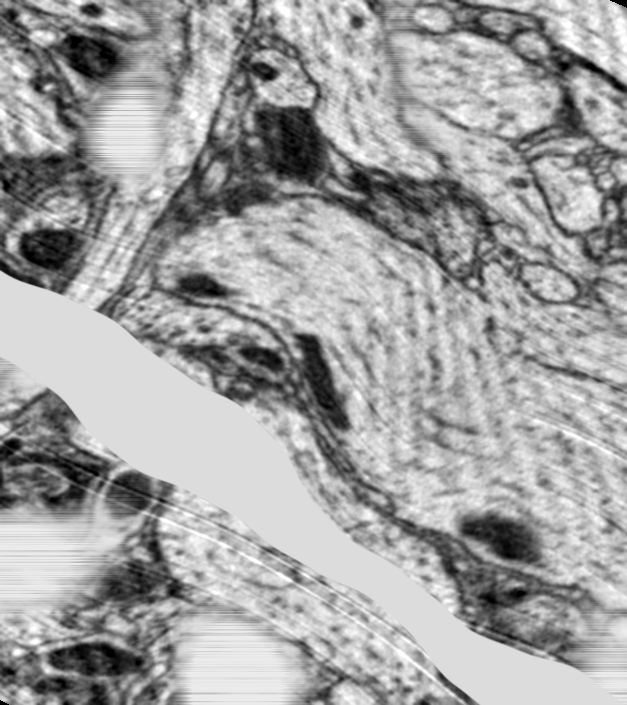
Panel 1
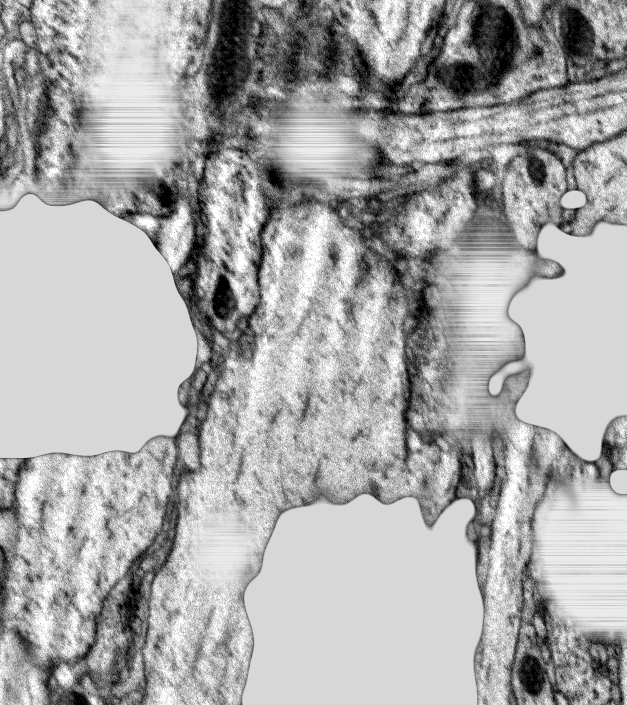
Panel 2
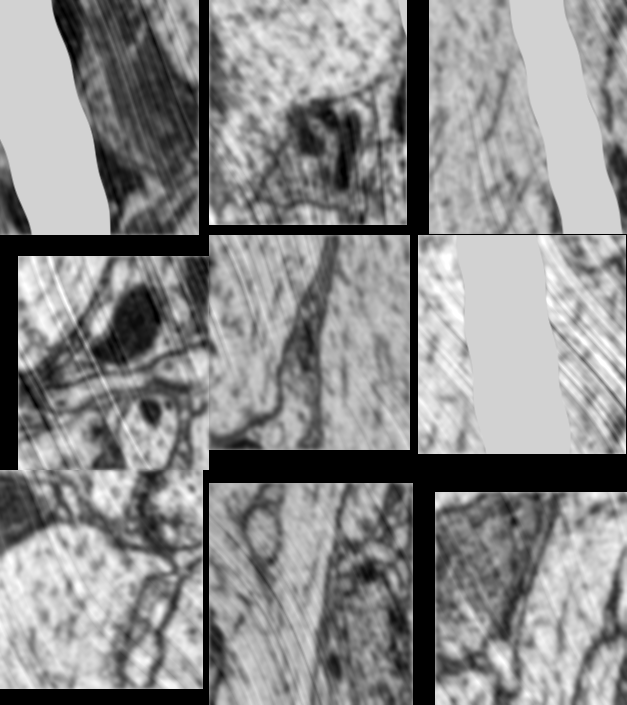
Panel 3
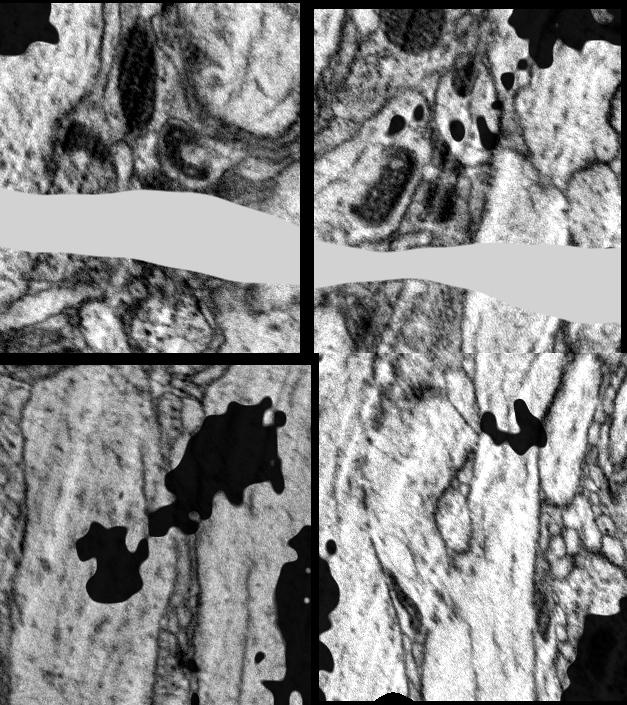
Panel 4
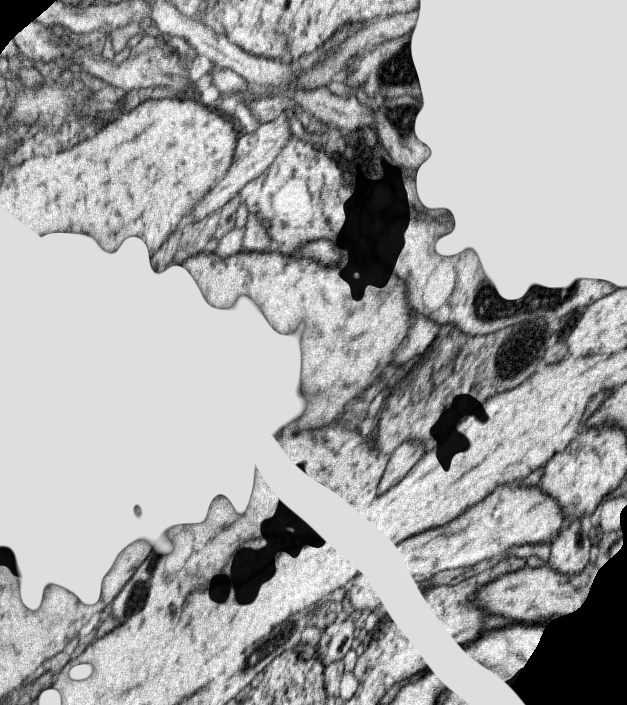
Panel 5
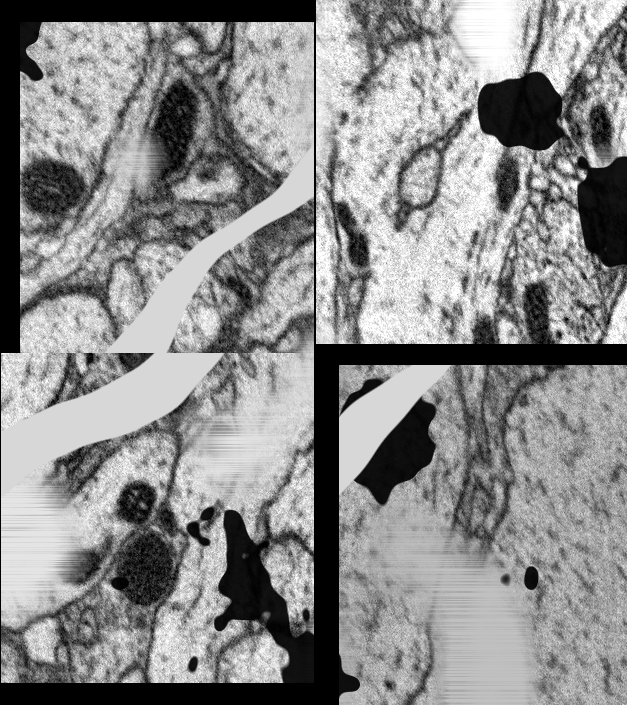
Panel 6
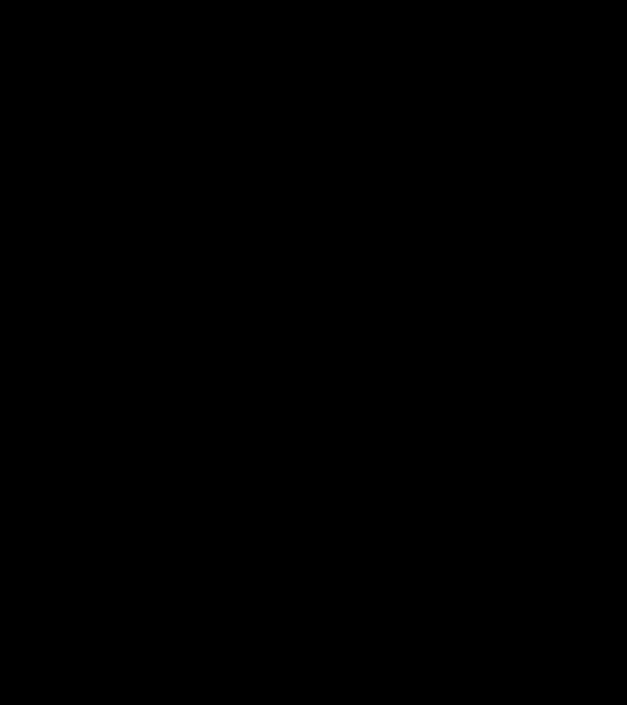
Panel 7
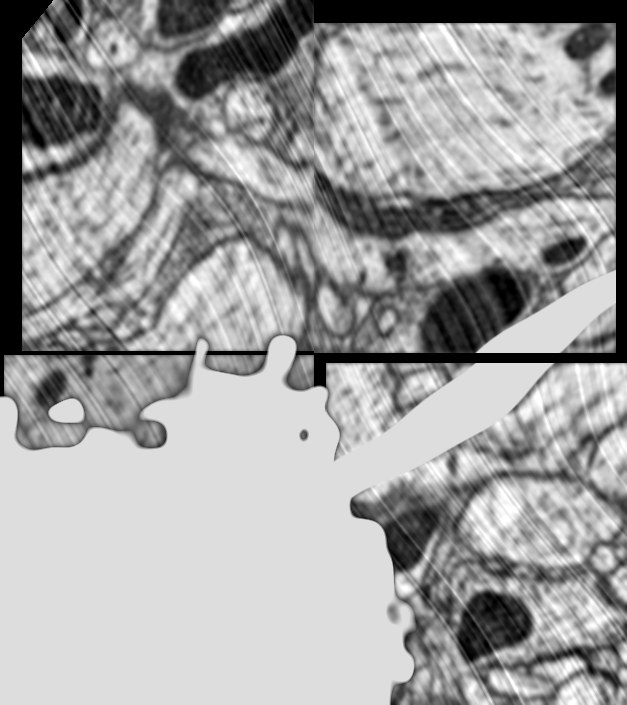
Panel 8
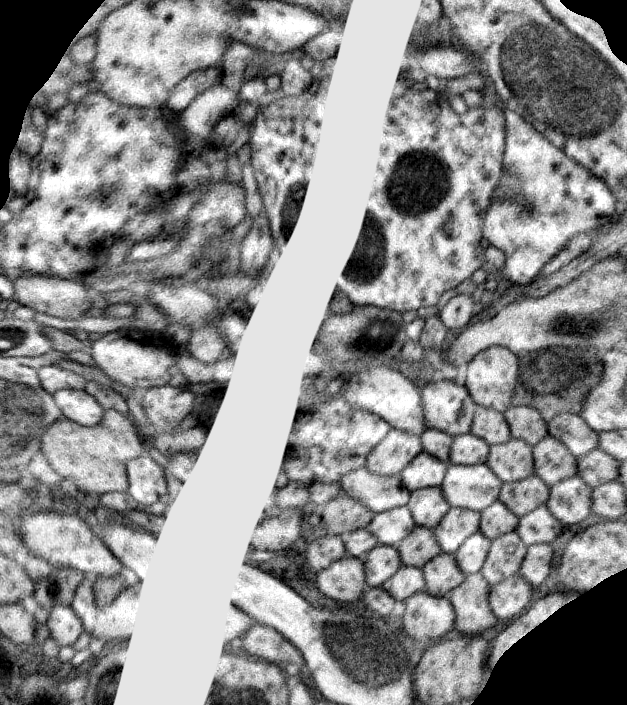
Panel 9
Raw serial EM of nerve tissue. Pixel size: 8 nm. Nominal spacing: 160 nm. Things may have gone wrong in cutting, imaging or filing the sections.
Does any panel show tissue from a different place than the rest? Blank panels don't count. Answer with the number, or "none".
9

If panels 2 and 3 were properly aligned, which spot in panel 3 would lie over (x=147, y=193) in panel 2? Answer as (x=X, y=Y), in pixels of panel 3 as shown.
(x=328, y=185)

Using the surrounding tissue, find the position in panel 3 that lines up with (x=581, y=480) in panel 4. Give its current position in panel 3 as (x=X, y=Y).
(x=373, y=506)

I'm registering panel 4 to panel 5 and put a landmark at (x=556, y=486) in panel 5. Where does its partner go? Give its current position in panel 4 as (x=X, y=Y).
(x=583, y=219)

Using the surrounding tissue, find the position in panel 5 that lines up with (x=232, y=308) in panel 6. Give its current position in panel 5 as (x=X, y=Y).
(x=318, y=192)

